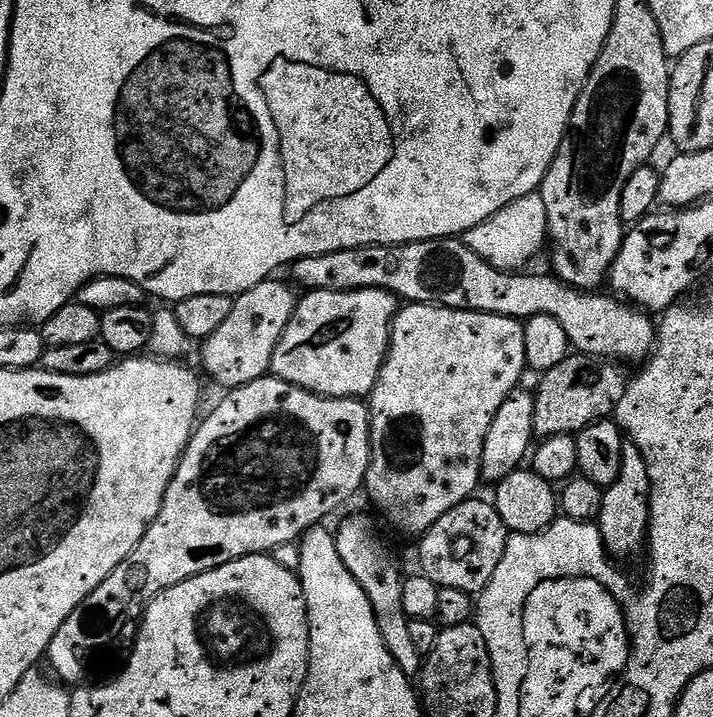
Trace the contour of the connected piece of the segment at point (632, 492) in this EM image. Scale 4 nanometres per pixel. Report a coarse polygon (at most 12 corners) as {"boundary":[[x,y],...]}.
{"boundary":[[625,443],[604,489],[600,537],[617,561],[645,551],[651,493],[642,450]]}

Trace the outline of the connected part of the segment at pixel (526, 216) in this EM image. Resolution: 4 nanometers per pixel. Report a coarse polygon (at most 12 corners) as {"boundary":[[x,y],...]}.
{"boundary":[[539,191],[466,230],[464,245],[500,272],[548,240]]}

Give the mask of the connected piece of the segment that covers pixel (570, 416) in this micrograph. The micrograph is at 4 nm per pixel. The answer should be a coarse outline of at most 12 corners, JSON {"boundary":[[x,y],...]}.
{"boundary":[[570,354],[534,388],[537,437],[609,419],[619,363]]}

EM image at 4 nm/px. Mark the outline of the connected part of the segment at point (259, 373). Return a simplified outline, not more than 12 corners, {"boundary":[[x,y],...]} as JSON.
{"boundary":[[269,278],[233,299],[202,344],[231,390],[271,373],[298,303]]}

